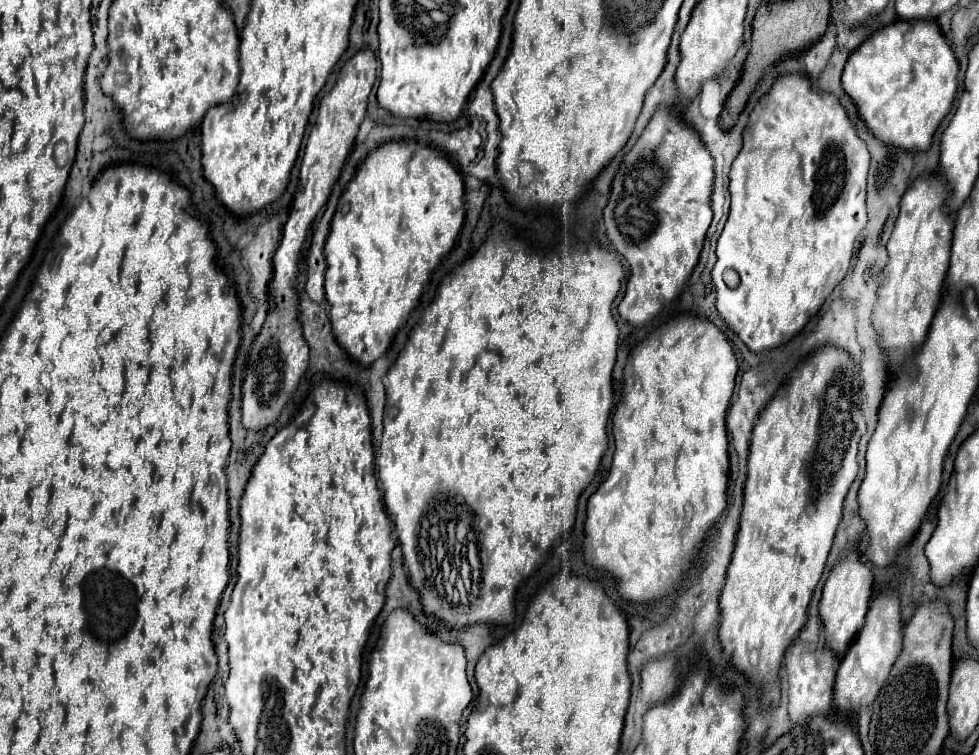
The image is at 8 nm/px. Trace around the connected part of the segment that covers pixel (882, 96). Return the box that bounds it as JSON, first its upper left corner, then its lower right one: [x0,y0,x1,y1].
[842,21,958,151]

